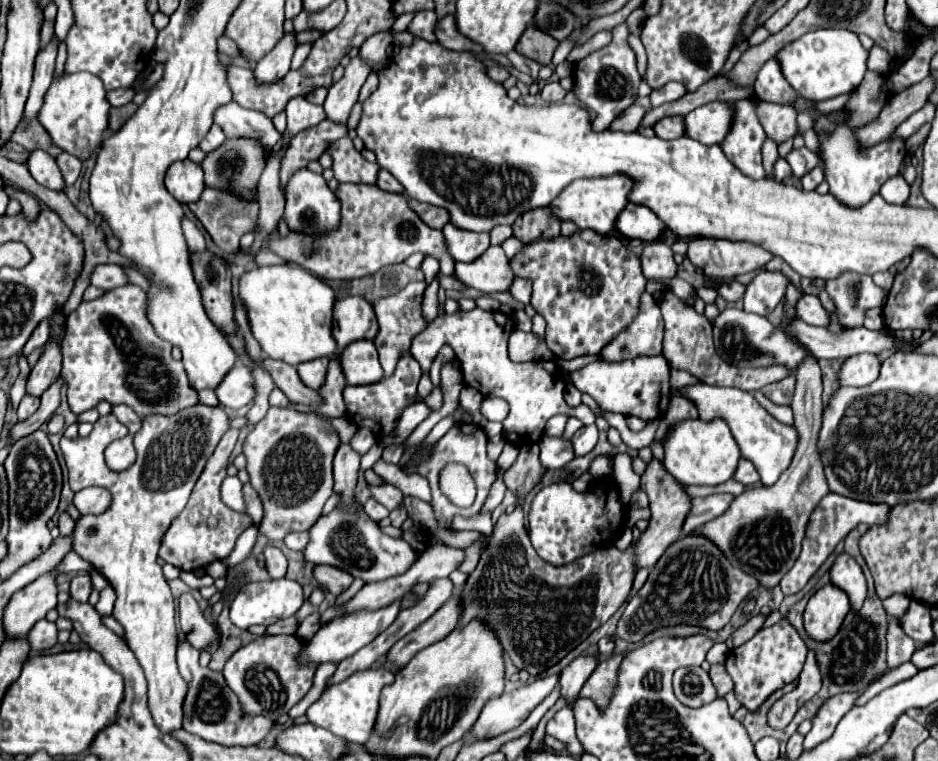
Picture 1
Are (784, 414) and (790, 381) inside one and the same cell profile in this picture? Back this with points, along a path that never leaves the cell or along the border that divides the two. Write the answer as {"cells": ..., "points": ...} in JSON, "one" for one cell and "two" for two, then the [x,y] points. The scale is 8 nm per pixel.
{"cells":"two","points":[[760,390],[774,405],[791,405]]}

